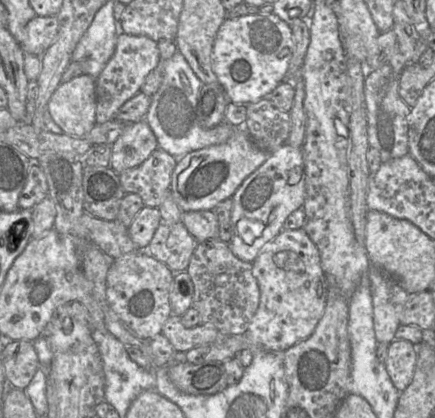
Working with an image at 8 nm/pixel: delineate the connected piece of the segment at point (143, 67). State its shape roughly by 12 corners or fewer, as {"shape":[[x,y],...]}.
{"shape":[[119,33],[95,79],[96,123],[113,120],[158,67],[156,41]]}

